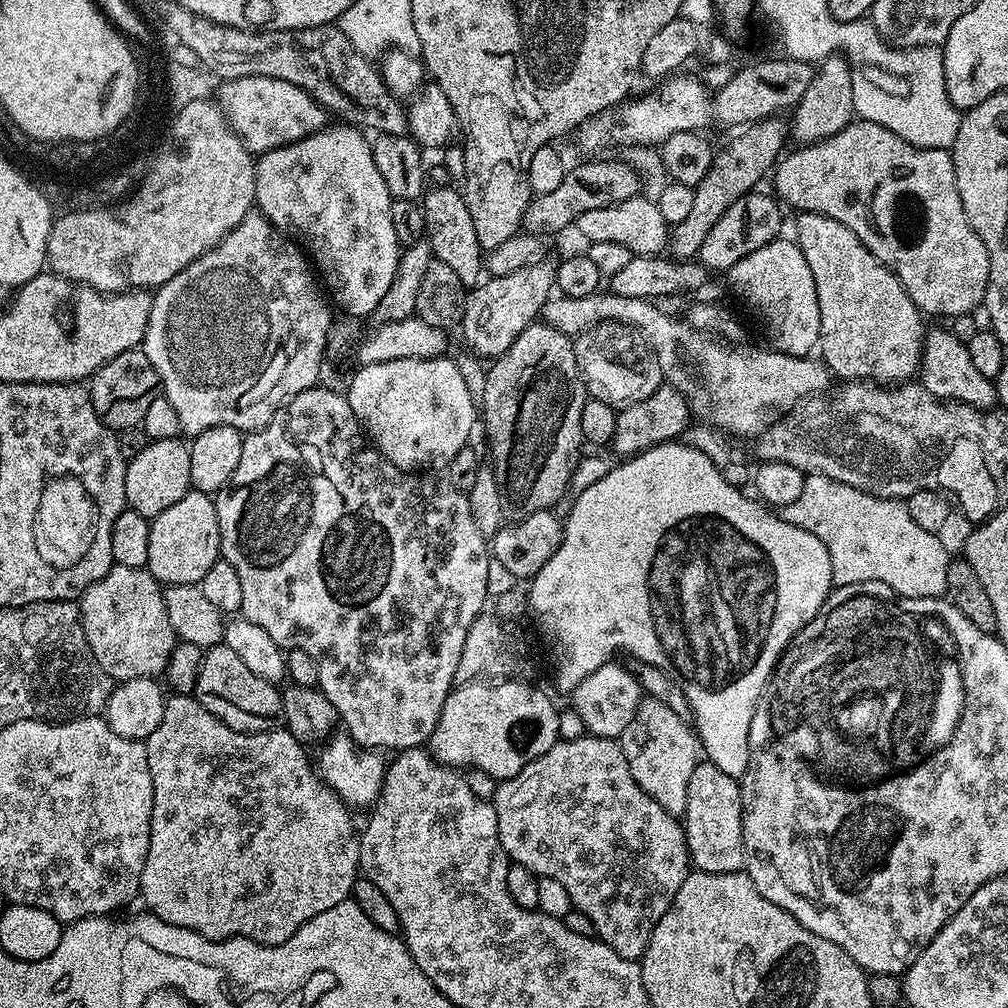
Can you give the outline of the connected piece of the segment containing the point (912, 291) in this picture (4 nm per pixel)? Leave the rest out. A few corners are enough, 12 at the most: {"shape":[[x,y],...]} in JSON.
{"shape":[[856,118],[774,169],[921,313],[983,305],[949,149]]}

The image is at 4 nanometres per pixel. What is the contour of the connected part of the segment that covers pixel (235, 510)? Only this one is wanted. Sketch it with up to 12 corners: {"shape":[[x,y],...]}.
{"shape":[[317,386],[214,496],[239,615],[429,743],[489,541]]}

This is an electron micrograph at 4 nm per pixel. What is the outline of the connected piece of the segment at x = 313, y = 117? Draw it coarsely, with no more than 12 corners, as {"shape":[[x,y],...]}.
{"shape":[[285,80],[221,83],[218,103],[253,154],[320,131],[329,113]]}

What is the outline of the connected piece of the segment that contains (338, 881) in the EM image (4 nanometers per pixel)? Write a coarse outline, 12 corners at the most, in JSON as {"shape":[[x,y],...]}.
{"shape":[[169,695],[139,895],[284,944],[349,899],[358,824],[277,726]]}

